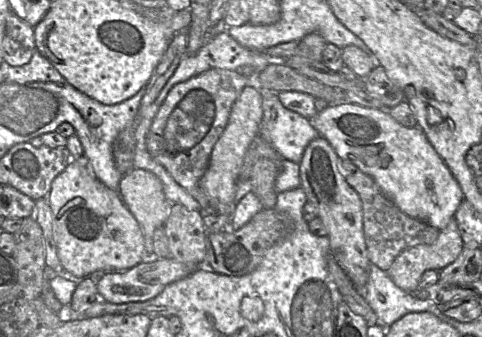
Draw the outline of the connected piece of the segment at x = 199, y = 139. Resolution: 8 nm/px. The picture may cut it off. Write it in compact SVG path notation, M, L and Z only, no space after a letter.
M218 68L210 69L195 77L190 78L185 82L178 83L172 87L172 89L169 91L168 95L166 96L165 100L163 101L162 105L159 107L158 112L155 115L152 124L150 126L150 129L147 133L146 146L150 156L153 158L154 161L161 164L167 170L167 172L172 176L172 178L181 187L183 187L193 198L195 198L199 202L201 208L209 207L209 199L201 190L199 186L199 181L207 171L212 150L228 123L231 107L246 86L247 86L247 78L245 76L238 74L236 71L218 69Z

